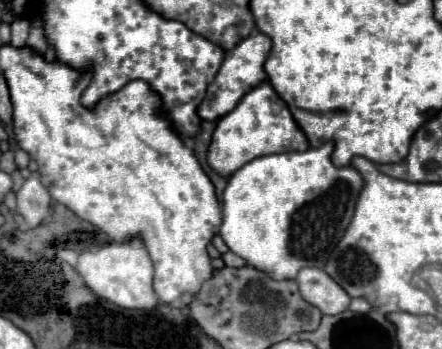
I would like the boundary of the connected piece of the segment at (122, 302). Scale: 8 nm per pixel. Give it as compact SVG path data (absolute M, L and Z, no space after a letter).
M139 238L123 244L111 242L101 246L97 252L83 250L79 254L77 272L99 298L123 310L153 310L159 304L159 298L153 290L153 264Z

